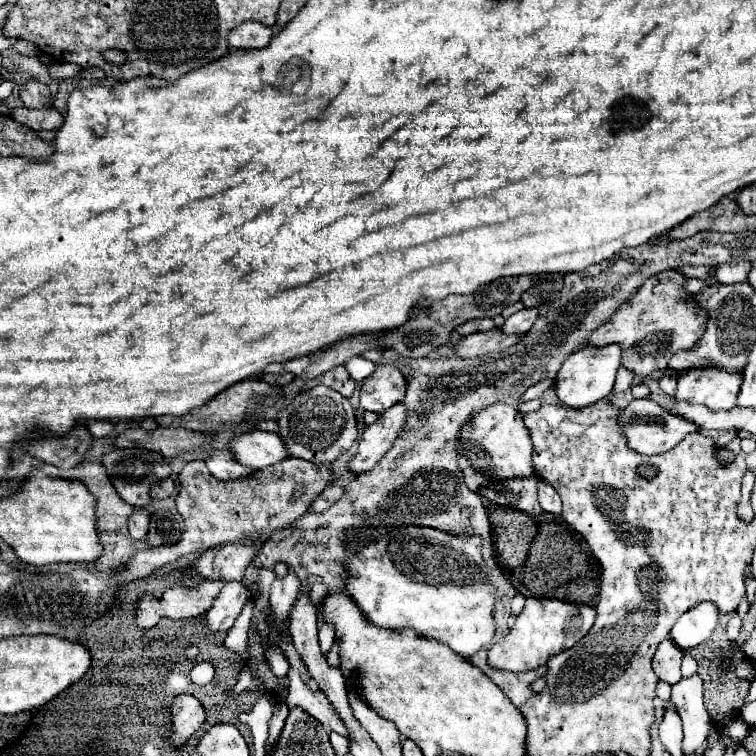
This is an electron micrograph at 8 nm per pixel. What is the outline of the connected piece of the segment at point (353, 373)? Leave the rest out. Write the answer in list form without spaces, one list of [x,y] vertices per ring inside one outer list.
[[[358,355],[358,357],[348,359],[348,361],[344,363],[344,367],[346,367],[346,371],[350,373],[350,377],[354,377],[354,381],[362,383],[368,375],[372,375],[372,371],[374,371],[376,365],[374,365],[372,361],[366,361],[366,359],[362,359],[362,357]]]

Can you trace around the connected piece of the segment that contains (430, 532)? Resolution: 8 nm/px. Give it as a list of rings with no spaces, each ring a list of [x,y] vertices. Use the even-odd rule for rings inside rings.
[[[408,525],[408,527],[400,527],[398,529],[398,535],[382,535],[378,537],[376,541],[372,541],[370,545],[366,545],[364,549],[360,549],[358,553],[354,555],[348,555],[346,561],[344,561],[344,569],[348,573],[346,577],[346,591],[348,595],[358,603],[358,607],[364,611],[364,615],[368,617],[368,621],[372,621],[374,625],[384,625],[388,629],[400,629],[400,627],[412,627],[416,631],[420,631],[422,635],[430,637],[430,639],[438,639],[442,643],[446,643],[454,653],[462,655],[462,657],[470,657],[474,655],[482,645],[490,643],[492,635],[494,635],[494,617],[492,617],[492,609],[494,609],[494,599],[496,599],[496,591],[494,587],[490,585],[490,573],[482,561],[482,553],[480,553],[480,537],[454,537],[454,535],[448,535],[444,531],[436,531],[436,529],[430,529],[430,527],[416,527],[416,525]]]

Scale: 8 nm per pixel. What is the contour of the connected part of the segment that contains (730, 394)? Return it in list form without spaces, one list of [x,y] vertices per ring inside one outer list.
[[[706,367],[678,373],[676,399],[700,403],[708,409],[732,409],[742,385],[742,371],[728,373],[726,369]]]

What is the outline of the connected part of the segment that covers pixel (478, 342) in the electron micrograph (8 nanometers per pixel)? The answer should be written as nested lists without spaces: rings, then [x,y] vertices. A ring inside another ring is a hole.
[[[498,327],[484,331],[484,333],[474,333],[470,337],[462,337],[458,343],[458,355],[460,357],[478,357],[494,351],[504,351],[516,343],[520,343],[524,335],[506,335]]]

